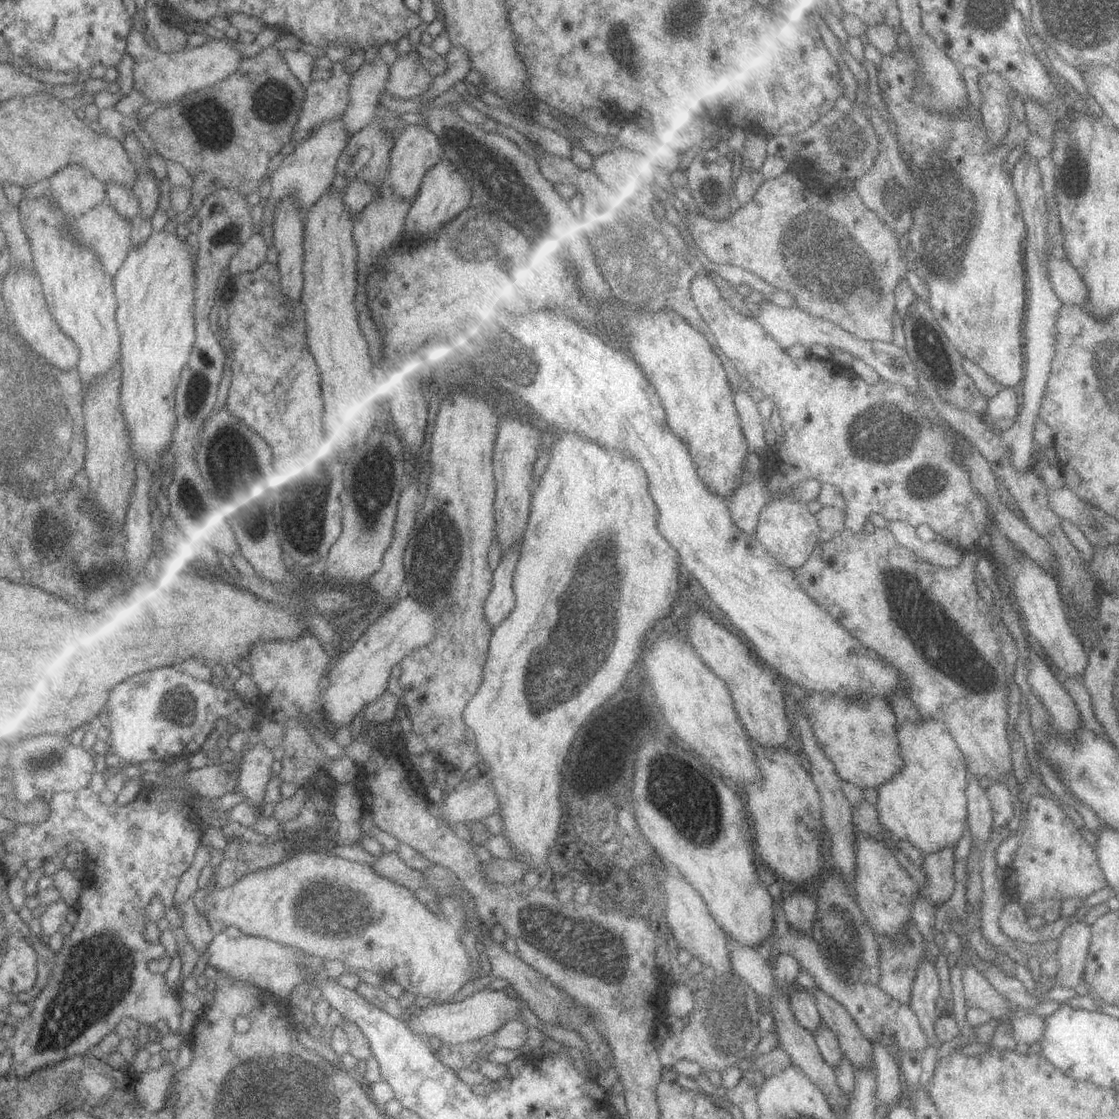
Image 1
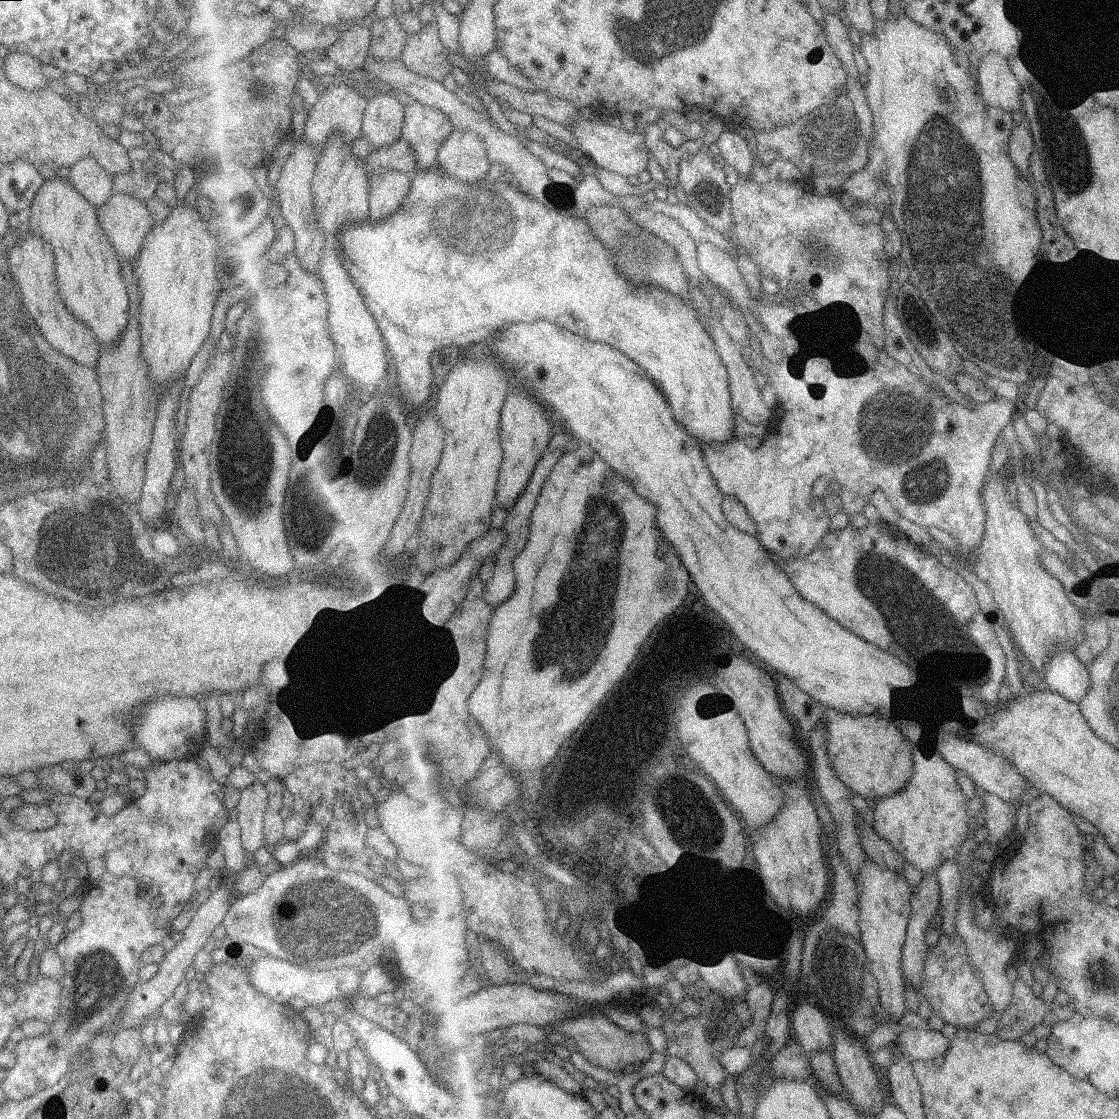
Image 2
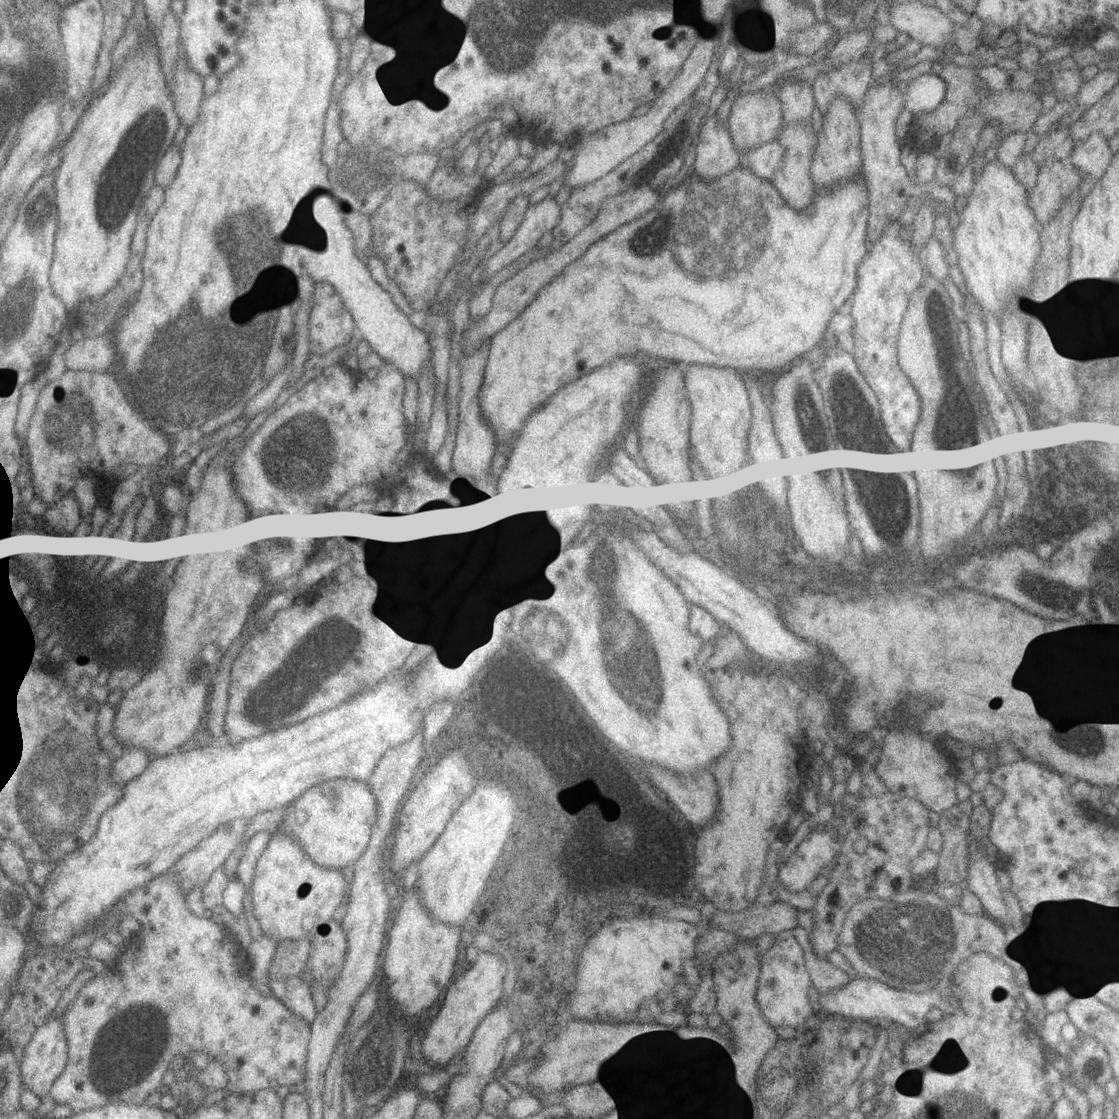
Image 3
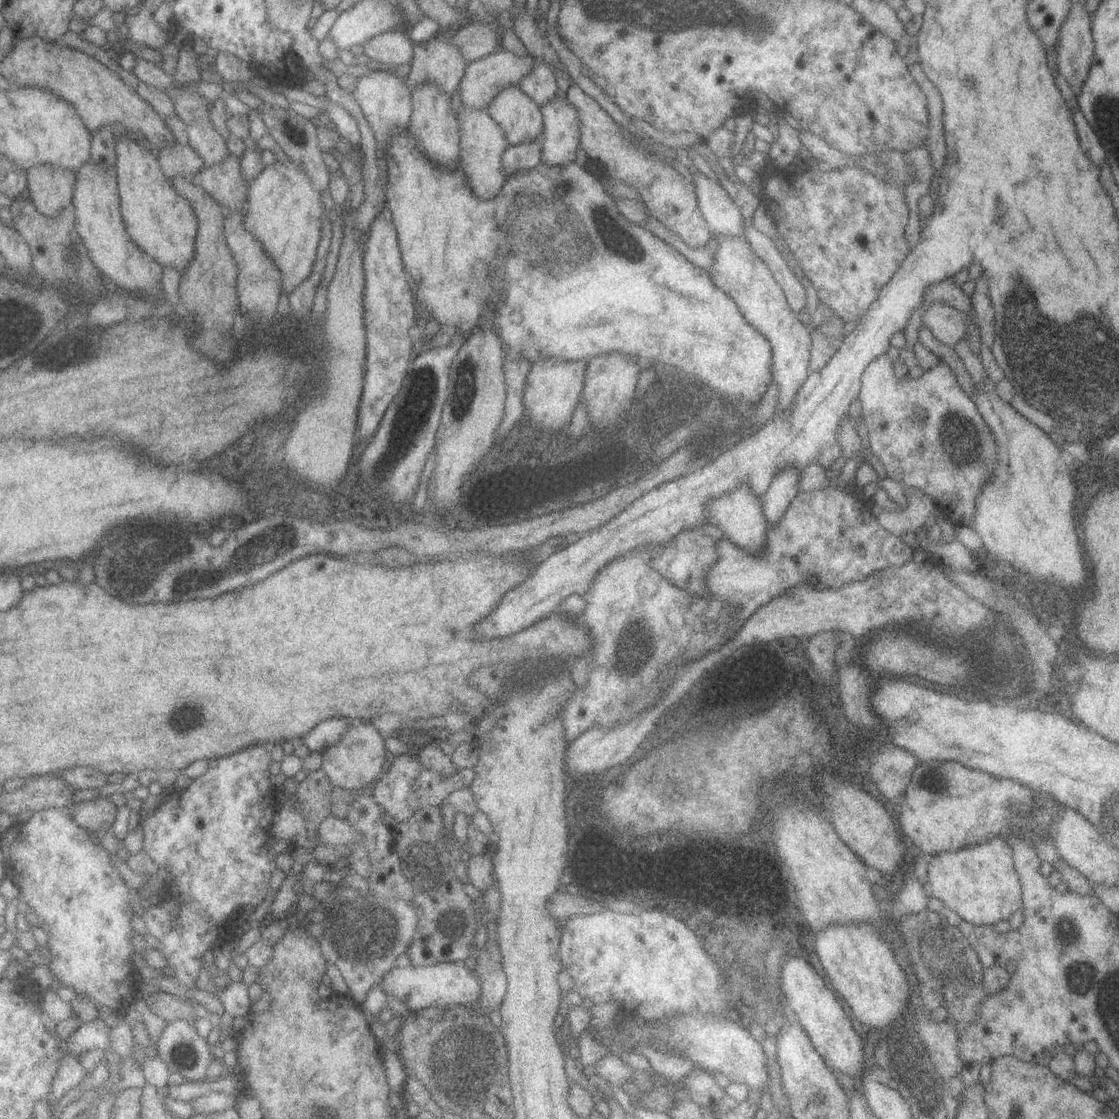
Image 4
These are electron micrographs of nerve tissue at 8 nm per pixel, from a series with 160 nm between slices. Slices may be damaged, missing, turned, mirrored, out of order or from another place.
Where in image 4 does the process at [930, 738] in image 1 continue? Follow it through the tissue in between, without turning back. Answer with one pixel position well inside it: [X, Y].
[979, 883]

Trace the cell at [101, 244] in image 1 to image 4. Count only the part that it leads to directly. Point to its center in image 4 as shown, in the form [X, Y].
[225, 181]

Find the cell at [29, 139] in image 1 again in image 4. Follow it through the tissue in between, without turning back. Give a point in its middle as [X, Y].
[103, 100]

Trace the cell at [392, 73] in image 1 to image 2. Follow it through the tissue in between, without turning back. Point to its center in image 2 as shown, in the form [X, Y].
[424, 54]

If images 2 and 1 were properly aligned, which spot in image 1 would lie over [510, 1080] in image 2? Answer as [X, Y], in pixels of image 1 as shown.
[517, 1082]

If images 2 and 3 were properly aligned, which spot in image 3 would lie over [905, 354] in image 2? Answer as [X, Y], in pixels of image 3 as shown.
[293, 391]

